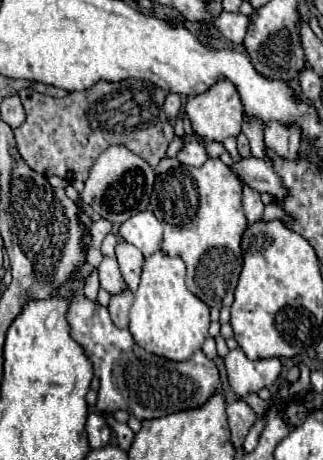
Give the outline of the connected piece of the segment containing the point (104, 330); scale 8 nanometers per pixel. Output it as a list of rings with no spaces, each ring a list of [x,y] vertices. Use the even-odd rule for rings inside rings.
[[[77,293],[73,297],[67,319],[71,323],[73,339],[77,339],[77,343],[85,347],[89,359],[93,361],[95,375],[107,379],[109,373],[115,389],[127,401],[127,411],[141,421],[203,407],[221,385],[217,365],[207,359],[203,351],[197,351],[189,361],[183,363],[175,363],[141,351],[141,347],[133,343],[129,329],[115,327],[107,307],[89,301],[83,293]]]

